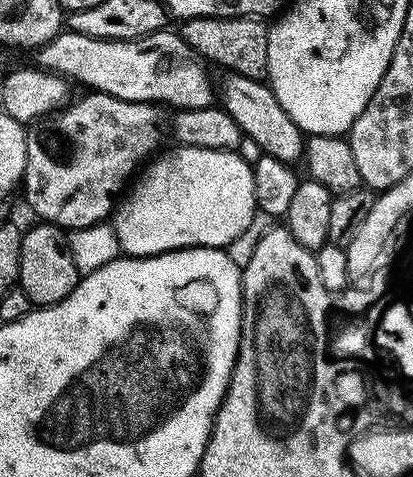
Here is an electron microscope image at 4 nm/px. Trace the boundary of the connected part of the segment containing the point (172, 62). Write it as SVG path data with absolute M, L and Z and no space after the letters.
M162 28L146 37L124 42L62 32L36 51L36 65L70 79L78 78L79 81L93 86L89 88L94 91L109 94L120 102L166 102L172 108L182 110L212 107L213 86L209 83L208 72L204 70L206 67L200 61L185 62L184 56L177 54L178 35L168 34L167 31L168 29Z

